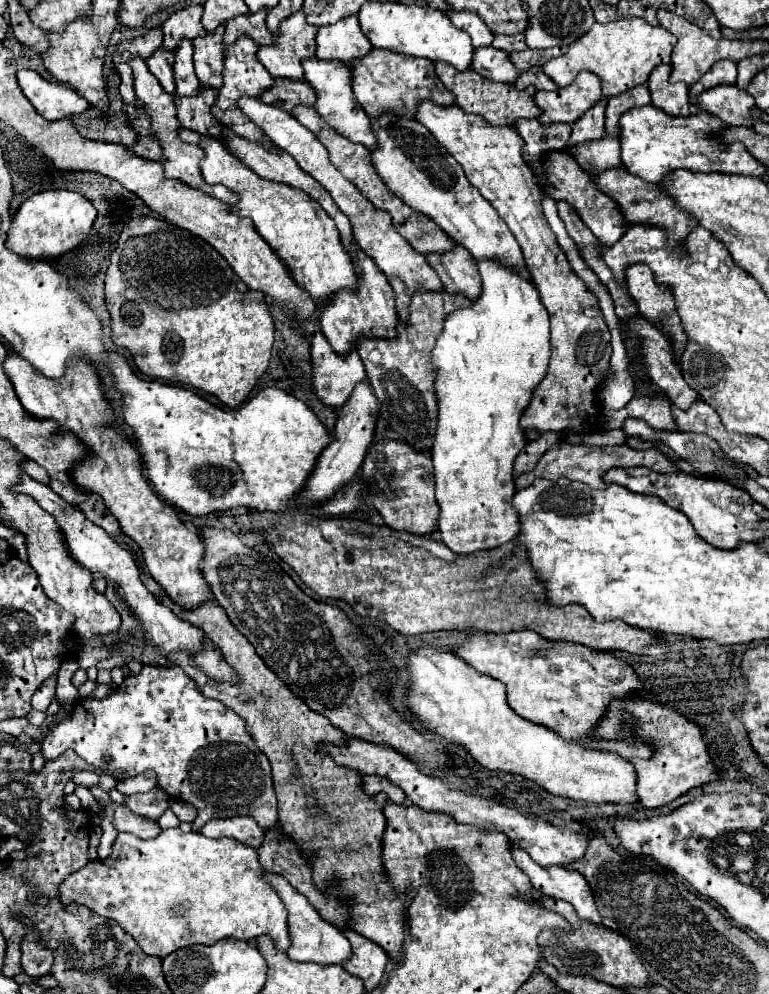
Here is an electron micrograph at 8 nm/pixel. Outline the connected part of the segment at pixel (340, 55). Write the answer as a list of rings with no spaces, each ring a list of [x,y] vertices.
[[[347,16],[337,24],[323,26],[317,34],[317,58],[337,60],[351,66],[353,60],[371,52],[371,42],[359,28],[357,16]]]

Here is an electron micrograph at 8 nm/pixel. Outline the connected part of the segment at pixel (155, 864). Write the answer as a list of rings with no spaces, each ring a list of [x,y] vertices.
[[[169,828],[169,830],[163,830],[157,838],[151,838],[151,840],[143,840],[143,838],[137,838],[133,834],[119,834],[117,840],[115,840],[115,846],[113,846],[113,854],[107,858],[107,860],[93,860],[89,862],[85,868],[81,868],[79,872],[73,872],[61,886],[59,886],[59,896],[61,896],[61,902],[63,904],[81,904],[81,906],[87,906],[89,910],[93,910],[95,914],[99,916],[105,916],[105,918],[111,918],[115,920],[127,934],[133,936],[133,940],[145,950],[149,952],[149,956],[157,956],[157,958],[165,958],[167,954],[179,950],[179,948],[185,948],[185,946],[191,946],[191,944],[215,944],[223,938],[235,938],[235,940],[255,940],[257,936],[261,934],[267,934],[271,936],[271,940],[275,942],[275,948],[277,950],[287,950],[291,940],[289,940],[289,932],[287,932],[287,912],[285,912],[285,906],[281,904],[277,892],[261,878],[263,876],[263,868],[257,860],[257,852],[253,848],[245,848],[245,844],[237,844],[237,840],[233,838],[205,838],[205,836],[199,836],[199,832],[189,832],[185,834],[181,828]]]

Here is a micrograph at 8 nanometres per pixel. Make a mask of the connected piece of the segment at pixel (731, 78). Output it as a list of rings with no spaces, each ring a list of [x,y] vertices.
[[[731,60],[717,62],[697,84],[693,84],[689,88],[691,104],[697,102],[701,92],[705,92],[709,88],[715,88],[715,86],[721,86],[721,84],[735,84],[735,80],[737,80],[737,64],[731,62]]]

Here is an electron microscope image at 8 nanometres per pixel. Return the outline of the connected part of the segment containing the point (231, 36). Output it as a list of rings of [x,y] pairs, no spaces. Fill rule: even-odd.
[[[261,10],[257,14],[243,14],[243,16],[231,18],[225,26],[225,44],[231,46],[241,36],[249,36],[257,44],[265,44],[265,46],[273,44],[273,34],[265,26],[265,18],[267,18],[267,10]]]

